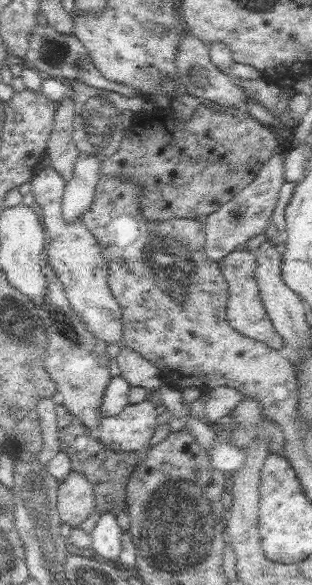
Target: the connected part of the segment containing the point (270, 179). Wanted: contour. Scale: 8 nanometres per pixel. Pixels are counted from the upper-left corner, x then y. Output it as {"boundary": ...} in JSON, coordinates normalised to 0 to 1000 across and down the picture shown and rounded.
{"boundary":[[[878,262],[833,285],[827,299],[814,303],[814,309],[801,316],[788,316],[763,333],[750,333],[737,344],[724,344],[686,364],[667,368],[667,378],[654,385],[660,388],[660,419],[654,419],[660,439],[679,443],[686,450],[705,450],[731,432],[776,422],[801,405],[846,402],[853,385],[885,357],[897,323],[910,313],[917,313],[917,306],[910,306],[910,265]]]}

